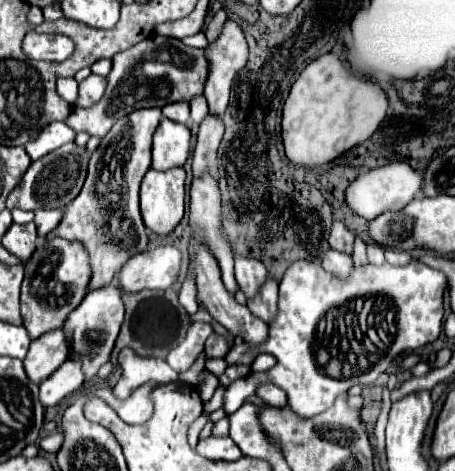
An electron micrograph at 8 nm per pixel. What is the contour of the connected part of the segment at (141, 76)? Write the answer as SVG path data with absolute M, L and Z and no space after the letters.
M151 36L137 46L113 56L113 68L105 76L107 88L103 98L91 108L73 108L65 124L75 132L89 132L91 136L103 138L111 126L139 108L163 108L169 102L191 100L195 94L203 94L203 82L207 78L207 58L203 50L185 46L177 38Z

